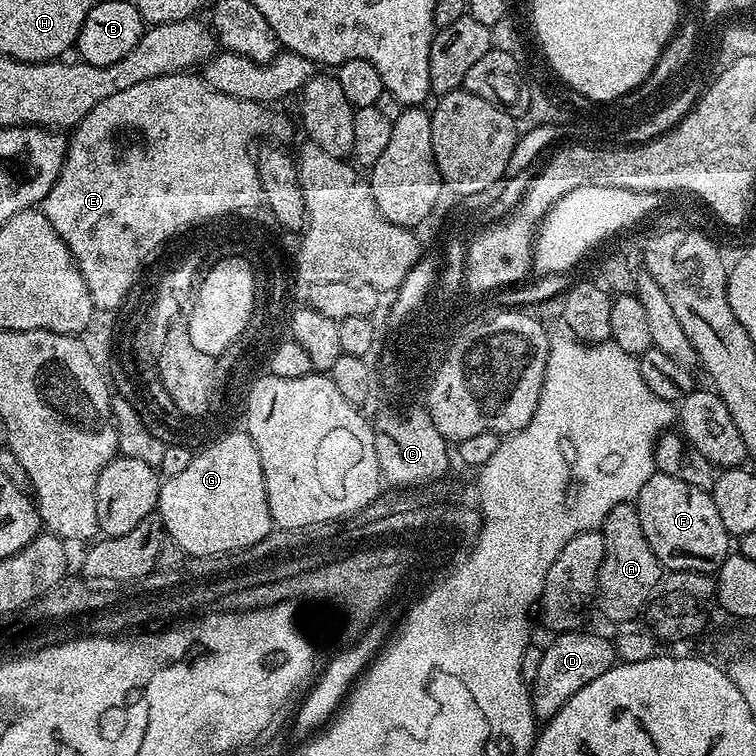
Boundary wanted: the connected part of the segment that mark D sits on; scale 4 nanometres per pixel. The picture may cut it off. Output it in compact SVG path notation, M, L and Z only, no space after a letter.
M575 632L559 633L549 644L546 644L542 654L542 662L538 665L538 674L530 681L532 694L532 713L537 721L547 722L586 682L594 682L598 674L606 674L618 662L616 645L611 639L599 636L596 632Z

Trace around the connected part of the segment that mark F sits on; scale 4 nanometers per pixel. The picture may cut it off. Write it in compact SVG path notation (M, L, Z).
M656 472L642 486L634 503L642 522L642 534L646 534L650 550L654 550L665 569L714 574L730 554L730 537L726 526L722 526L722 518L718 518L711 491Z

